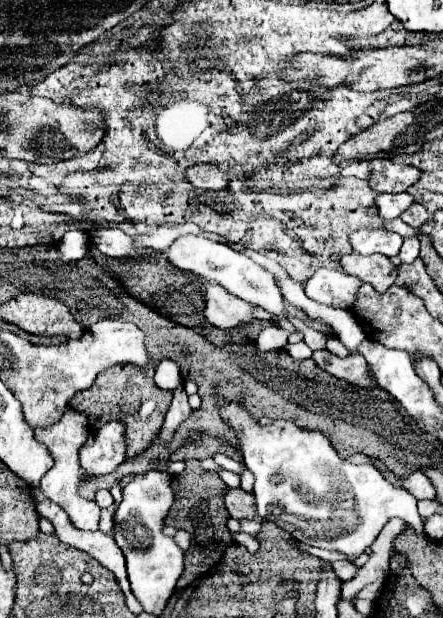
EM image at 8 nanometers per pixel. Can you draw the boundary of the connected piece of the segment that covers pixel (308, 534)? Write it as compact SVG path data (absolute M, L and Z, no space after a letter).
M220 400L218 410L236 430L244 464L256 478L254 496L260 520L274 522L298 542L348 556L366 552L392 518L402 518L424 534L416 498L386 482L374 466L344 460L322 432L300 428L292 420L278 420L276 428L260 426L238 402Z

